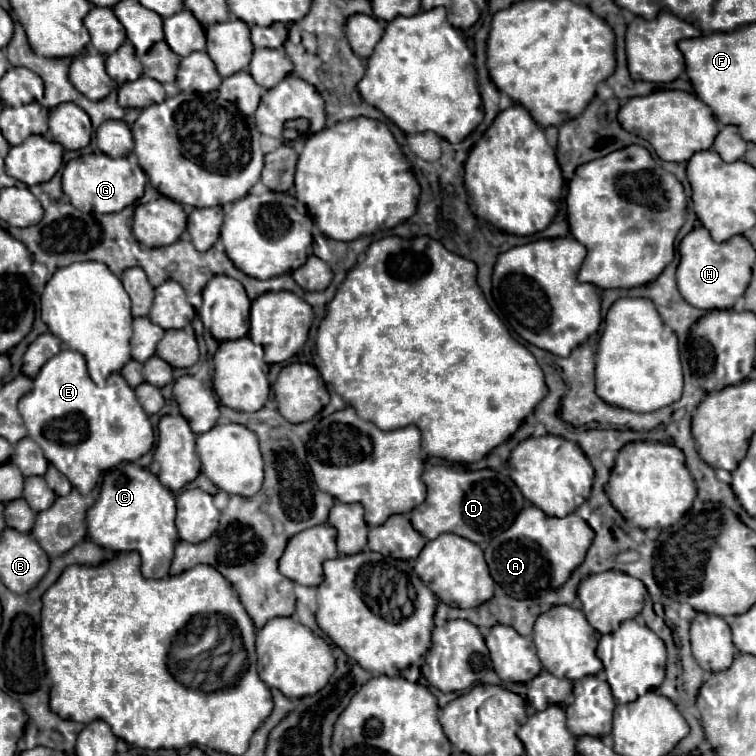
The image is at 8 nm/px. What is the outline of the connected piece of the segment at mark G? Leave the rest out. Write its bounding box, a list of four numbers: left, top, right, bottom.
[63,154,147,214]

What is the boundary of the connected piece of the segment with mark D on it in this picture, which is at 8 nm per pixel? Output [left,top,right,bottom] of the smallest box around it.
[411,466,523,544]

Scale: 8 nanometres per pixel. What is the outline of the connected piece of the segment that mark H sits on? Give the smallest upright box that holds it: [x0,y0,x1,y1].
[677,228,755,310]

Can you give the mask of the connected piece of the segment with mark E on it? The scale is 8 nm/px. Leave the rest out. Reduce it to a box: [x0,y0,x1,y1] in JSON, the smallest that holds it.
[19,350,155,494]

